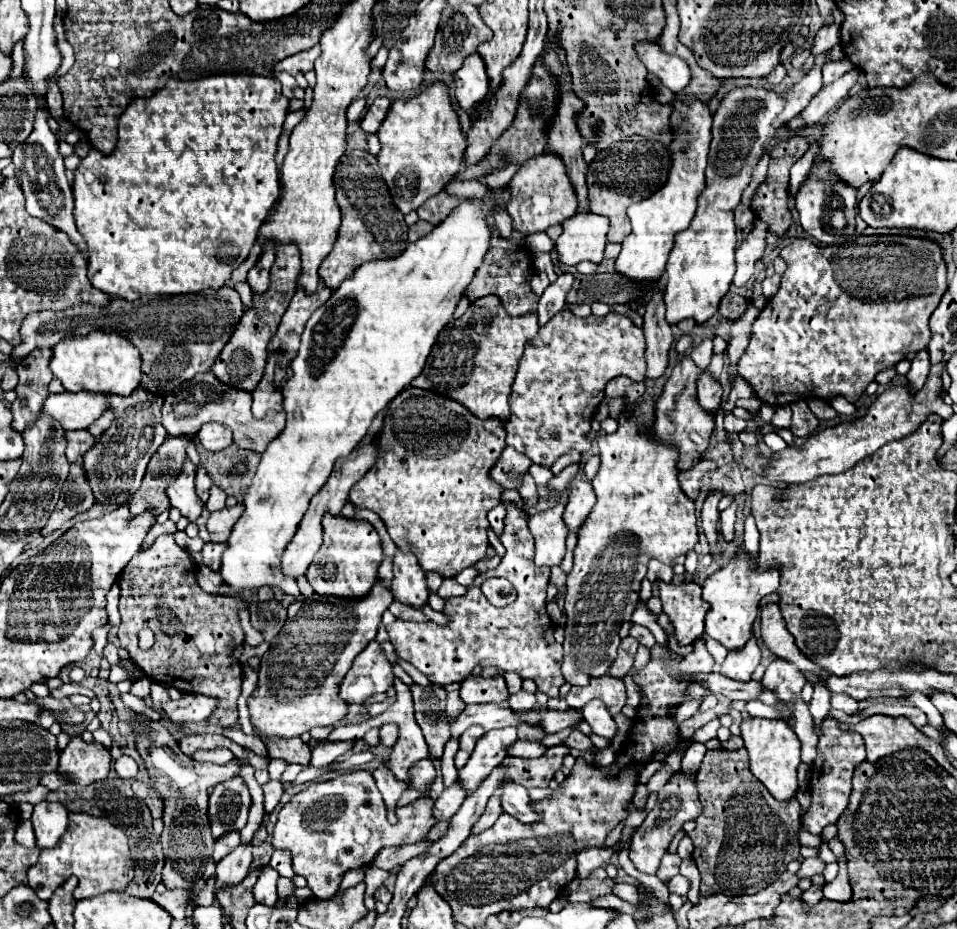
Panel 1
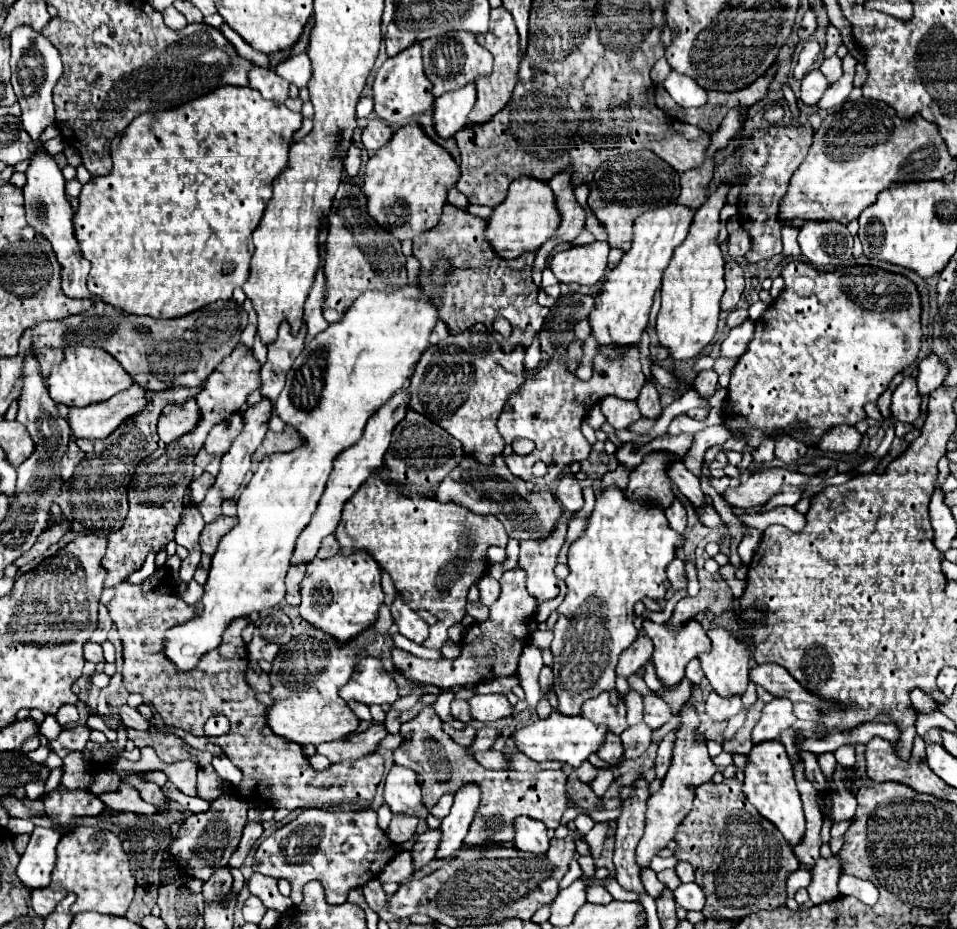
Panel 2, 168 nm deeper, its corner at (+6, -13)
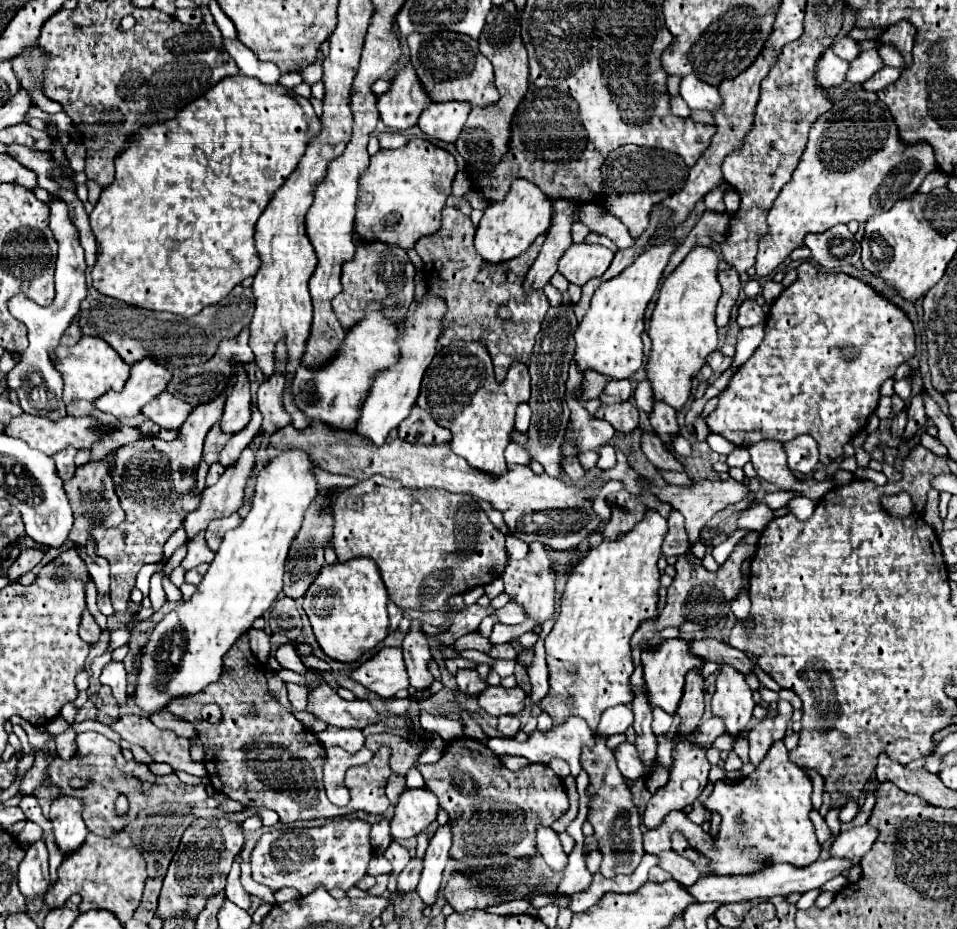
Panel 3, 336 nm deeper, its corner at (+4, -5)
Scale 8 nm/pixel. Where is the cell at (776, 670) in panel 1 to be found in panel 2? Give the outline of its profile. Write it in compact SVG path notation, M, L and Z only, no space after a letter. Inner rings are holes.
M774 698L768 702L762 710L760 722L752 730L752 744L766 742L766 740L778 740L780 732L786 728L792 728L796 716L792 712L792 702L788 698Z

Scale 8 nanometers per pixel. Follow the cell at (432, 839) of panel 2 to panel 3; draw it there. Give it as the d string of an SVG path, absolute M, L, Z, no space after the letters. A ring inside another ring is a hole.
M414 856L408 866L398 874L398 890L400 892L412 892L418 886L420 880L420 872L422 872L422 858Z

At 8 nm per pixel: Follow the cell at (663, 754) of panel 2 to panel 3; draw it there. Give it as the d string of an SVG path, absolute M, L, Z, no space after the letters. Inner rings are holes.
M658 768L650 778L648 778L648 784L646 784L646 788L650 790L650 792L654 792L656 788L660 788L660 786L664 786L668 782L668 774L666 774L666 770L664 768Z

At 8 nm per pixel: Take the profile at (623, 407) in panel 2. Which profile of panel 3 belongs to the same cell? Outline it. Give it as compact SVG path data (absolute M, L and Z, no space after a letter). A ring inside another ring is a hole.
M632 402L600 406L596 418L610 422L620 432L632 432L638 426L638 408Z

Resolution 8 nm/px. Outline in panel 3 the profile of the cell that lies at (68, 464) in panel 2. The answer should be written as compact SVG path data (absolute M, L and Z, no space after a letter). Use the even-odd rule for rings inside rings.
M68 446L60 452L54 454L54 462L56 462L56 470L60 474L62 480L70 480L74 476L74 470L76 470L76 464L74 464L74 456L76 456L76 448Z

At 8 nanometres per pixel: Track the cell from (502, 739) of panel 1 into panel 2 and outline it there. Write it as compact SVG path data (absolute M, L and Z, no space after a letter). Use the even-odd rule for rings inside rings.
M462 786L458 790L458 796L454 798L450 814L442 820L440 832L442 832L442 842L438 844L438 854L434 856L436 860L442 858L452 858L456 850L460 850L462 840L468 832L468 826L478 810L478 800L480 800L480 788L478 786Z

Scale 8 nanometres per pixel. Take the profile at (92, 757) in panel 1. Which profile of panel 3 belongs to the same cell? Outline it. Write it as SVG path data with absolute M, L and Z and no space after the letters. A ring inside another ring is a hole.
M58 796L52 800L50 822L54 826L56 844L66 854L76 850L88 834L88 828L82 818L82 810L84 810L84 800L80 800L80 798Z

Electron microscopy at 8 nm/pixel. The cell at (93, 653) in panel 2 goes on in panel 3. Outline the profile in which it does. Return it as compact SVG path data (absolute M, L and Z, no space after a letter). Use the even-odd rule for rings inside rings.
M86 610L82 614L82 624L80 624L80 638L86 640L88 644L96 644L100 638L100 626L94 622L92 614Z

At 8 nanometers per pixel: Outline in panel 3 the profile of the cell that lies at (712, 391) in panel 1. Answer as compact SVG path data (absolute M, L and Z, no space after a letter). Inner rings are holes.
M718 350L708 356L708 366L712 368L714 374L722 374L724 370L728 370L728 368L730 368L730 362L732 362L732 360L726 358L726 356L722 356Z

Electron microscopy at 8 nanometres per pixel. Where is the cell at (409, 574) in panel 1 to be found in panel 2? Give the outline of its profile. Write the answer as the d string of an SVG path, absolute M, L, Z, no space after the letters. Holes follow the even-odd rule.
M396 596L390 610L392 610L394 622L402 636L406 636L408 640L412 640L416 644L422 644L428 638L428 624L414 610L410 610L410 606L404 604L404 600L400 596Z

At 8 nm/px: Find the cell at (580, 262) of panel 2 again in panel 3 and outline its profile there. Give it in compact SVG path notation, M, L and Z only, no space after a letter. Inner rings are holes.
M572 244L558 262L558 272L572 284L584 286L590 278L602 276L610 262L614 258L614 252L602 244Z

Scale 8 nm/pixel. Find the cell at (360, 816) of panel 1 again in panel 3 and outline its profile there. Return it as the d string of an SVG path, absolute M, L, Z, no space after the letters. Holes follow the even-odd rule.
M342 818L336 820L336 824L308 828L284 846L274 844L274 832L266 832L260 836L250 864L252 878L270 886L272 890L290 886L304 896L310 894L314 886L324 884L332 898L344 898L346 892L366 876L366 868L372 856L374 846L370 844L370 824L360 818Z

